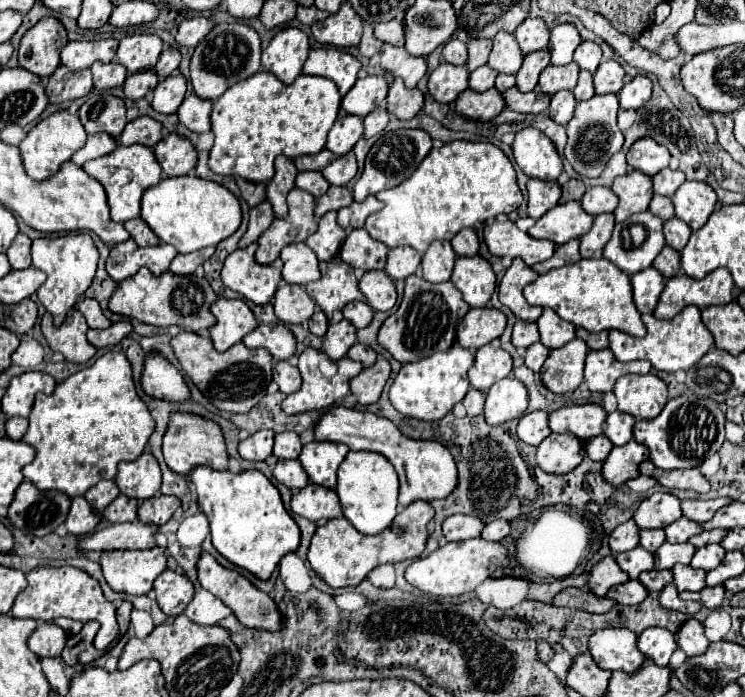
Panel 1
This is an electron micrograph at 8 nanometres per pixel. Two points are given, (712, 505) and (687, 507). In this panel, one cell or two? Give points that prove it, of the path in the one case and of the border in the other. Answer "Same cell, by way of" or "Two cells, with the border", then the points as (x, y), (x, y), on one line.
Same cell, by way of (700, 504)

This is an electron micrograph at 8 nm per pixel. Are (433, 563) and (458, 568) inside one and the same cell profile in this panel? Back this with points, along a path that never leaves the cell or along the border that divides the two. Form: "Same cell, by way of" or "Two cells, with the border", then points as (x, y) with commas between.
Same cell, by way of (446, 566)

